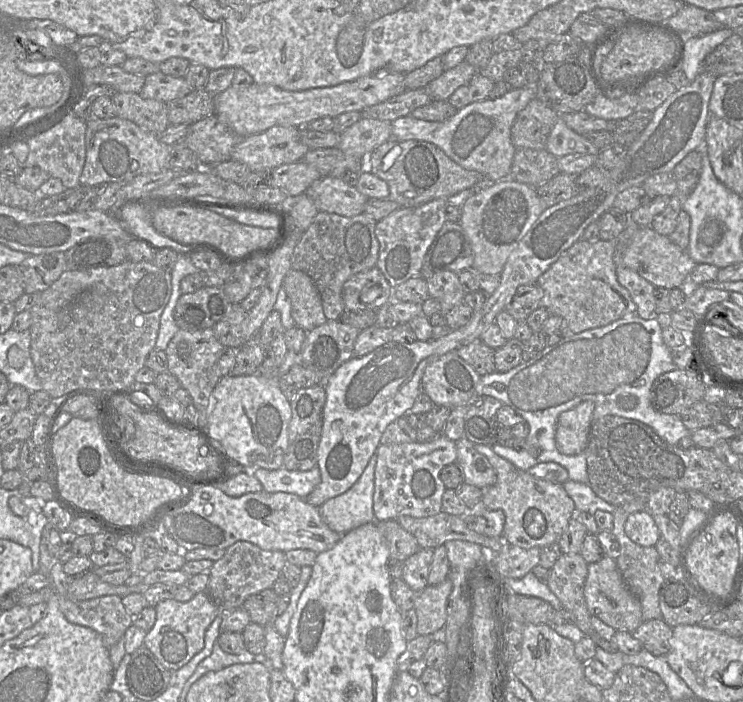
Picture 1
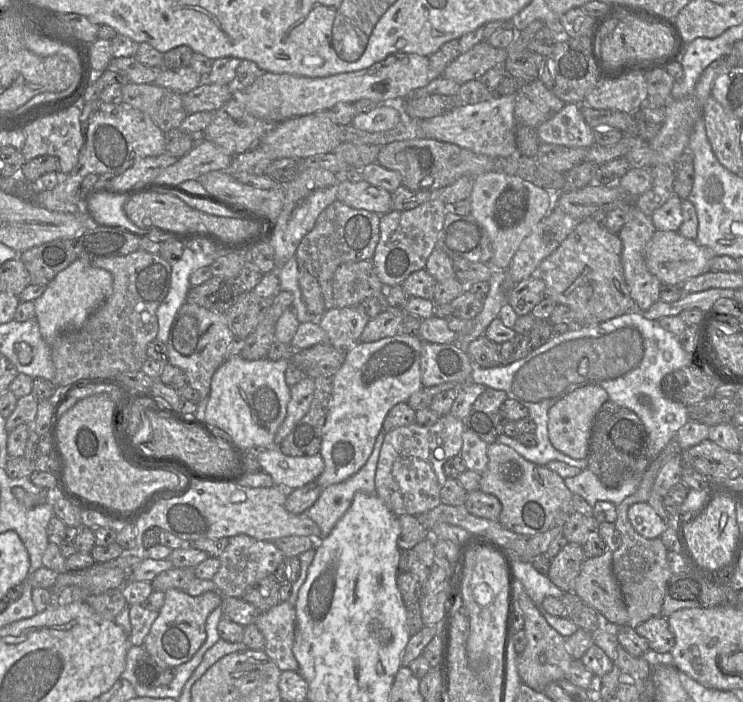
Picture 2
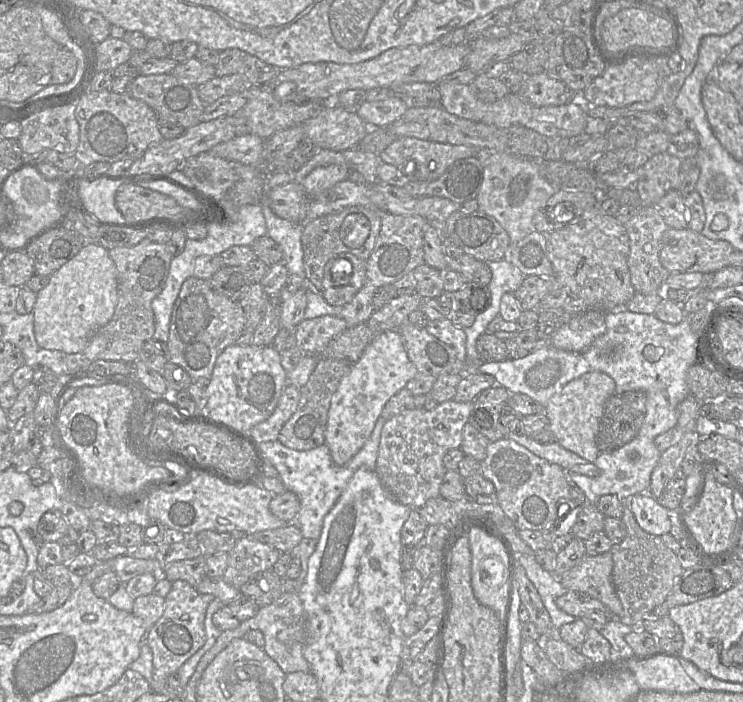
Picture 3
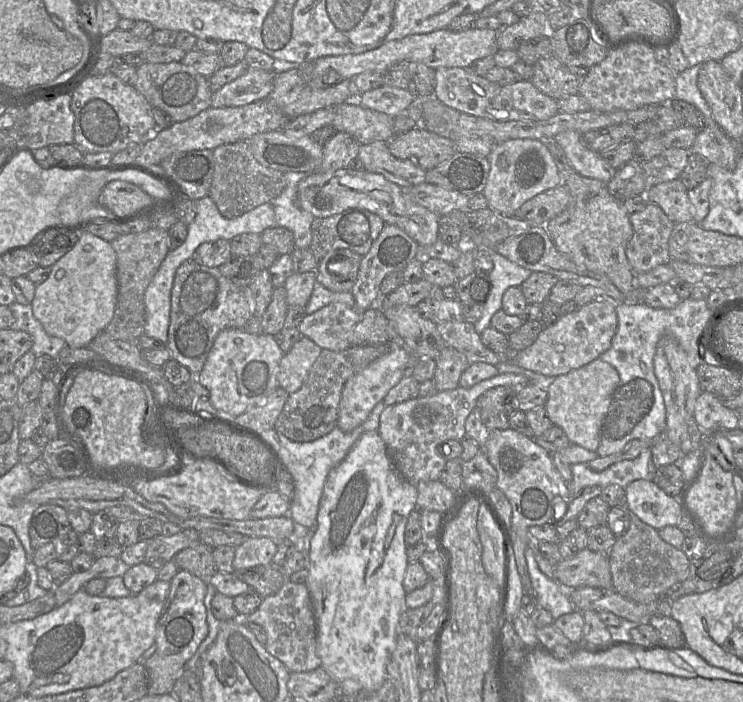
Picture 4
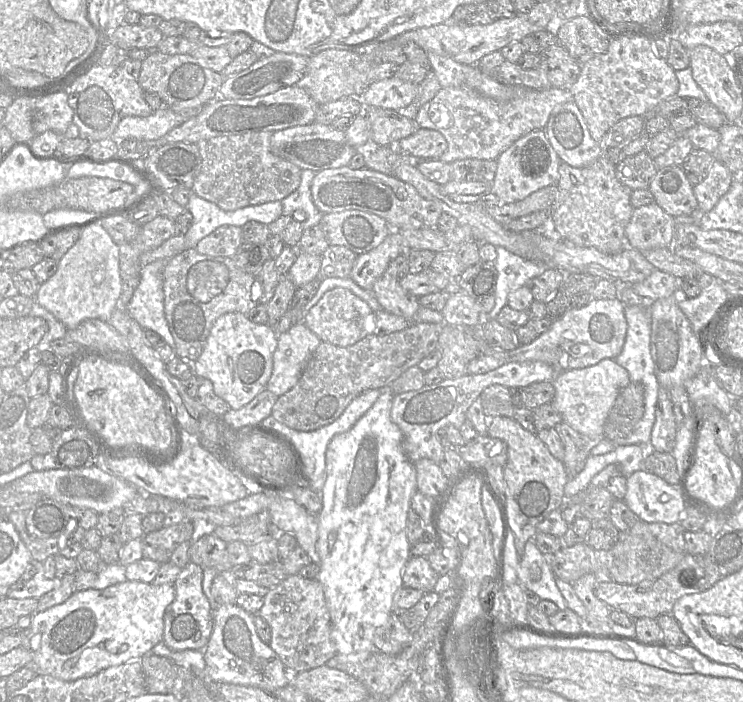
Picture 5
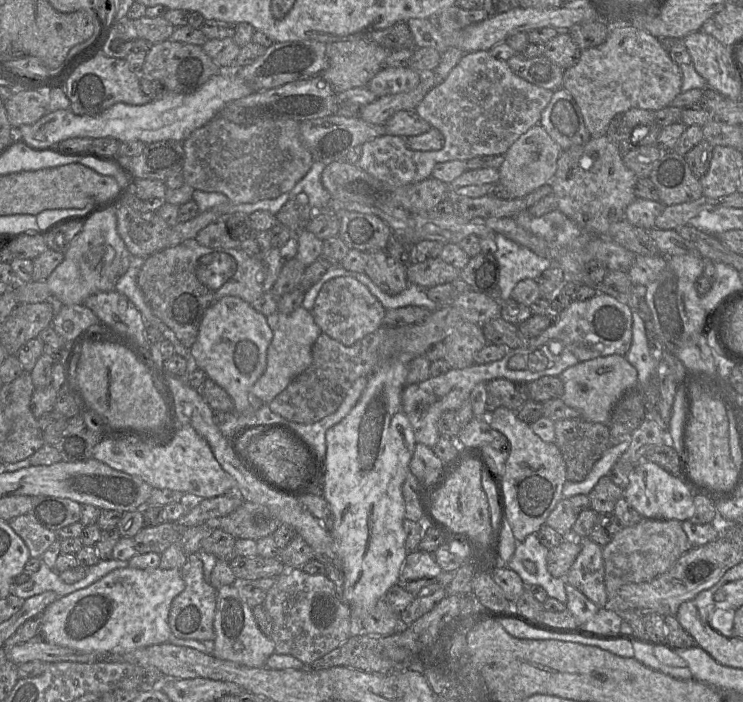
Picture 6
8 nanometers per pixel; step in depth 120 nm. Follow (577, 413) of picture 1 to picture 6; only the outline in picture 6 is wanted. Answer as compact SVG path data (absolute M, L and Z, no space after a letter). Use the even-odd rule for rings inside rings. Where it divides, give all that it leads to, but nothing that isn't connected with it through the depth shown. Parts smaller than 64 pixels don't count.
M612 354L579 362L559 376L564 384L561 399L581 414L588 422L608 424L613 407L628 391L638 386L638 372L623 355Z

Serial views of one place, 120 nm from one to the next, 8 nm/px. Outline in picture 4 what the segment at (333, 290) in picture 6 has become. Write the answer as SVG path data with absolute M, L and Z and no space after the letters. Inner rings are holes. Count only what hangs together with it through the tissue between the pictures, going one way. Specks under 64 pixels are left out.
M332 302L305 315L299 331L320 348L341 352L351 347L351 335L361 320L362 311L341 302Z

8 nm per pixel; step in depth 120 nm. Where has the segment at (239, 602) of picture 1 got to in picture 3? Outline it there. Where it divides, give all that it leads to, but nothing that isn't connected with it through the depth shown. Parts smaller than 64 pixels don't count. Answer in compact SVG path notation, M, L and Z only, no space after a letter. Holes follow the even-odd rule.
M237 537L234 547L227 554L227 566L222 579L228 585L240 589L251 575L272 570L281 554L270 545Z

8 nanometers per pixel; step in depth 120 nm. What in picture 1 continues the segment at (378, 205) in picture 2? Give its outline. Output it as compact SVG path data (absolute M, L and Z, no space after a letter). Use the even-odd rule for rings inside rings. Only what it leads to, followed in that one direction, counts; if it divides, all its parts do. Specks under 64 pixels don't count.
M322 177L305 192L319 212L352 217L364 212L368 198L340 177Z

